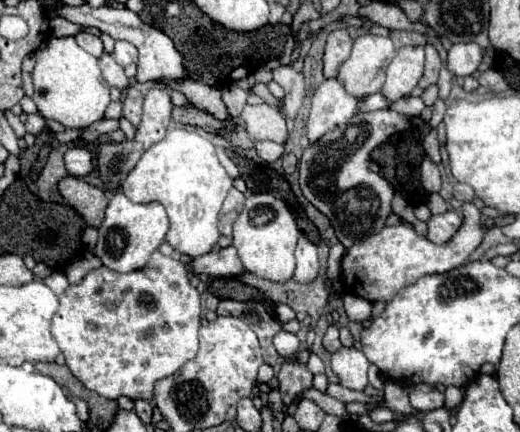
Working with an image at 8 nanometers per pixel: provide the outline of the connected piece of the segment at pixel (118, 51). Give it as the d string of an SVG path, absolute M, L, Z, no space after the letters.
M117 40L115 42L115 50L113 50L113 58L121 64L121 66L129 66L137 62L137 48L129 42Z

